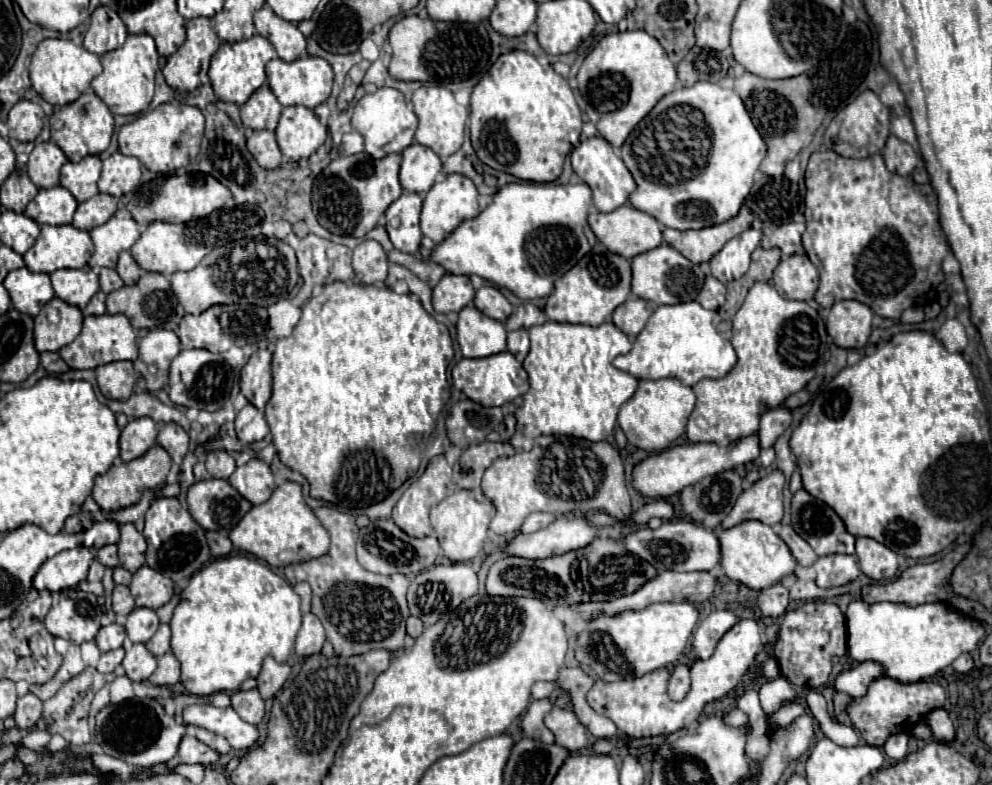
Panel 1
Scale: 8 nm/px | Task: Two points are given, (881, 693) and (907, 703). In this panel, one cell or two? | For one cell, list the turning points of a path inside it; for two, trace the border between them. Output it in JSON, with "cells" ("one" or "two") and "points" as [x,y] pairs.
{"cells":"one","points":[[887,699],[892,706]]}

